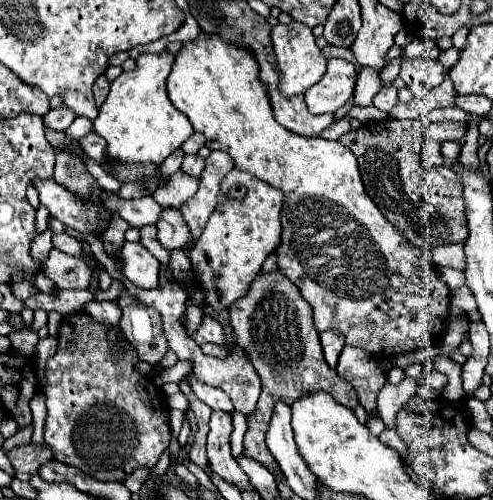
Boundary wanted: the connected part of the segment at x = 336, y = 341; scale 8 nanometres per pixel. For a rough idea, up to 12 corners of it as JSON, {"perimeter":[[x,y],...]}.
{"perimeter":[[340,331],[320,333],[326,363],[334,369],[344,349]]}

